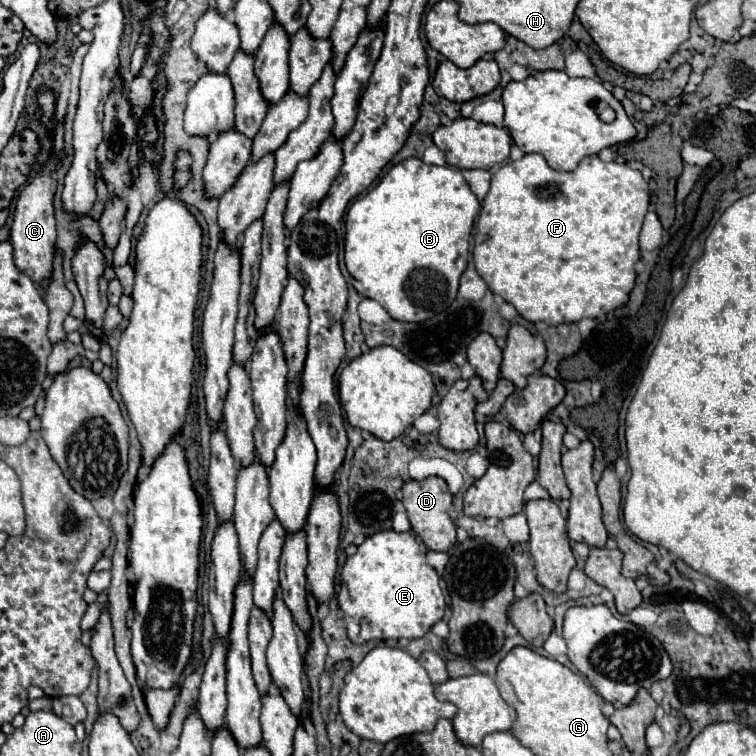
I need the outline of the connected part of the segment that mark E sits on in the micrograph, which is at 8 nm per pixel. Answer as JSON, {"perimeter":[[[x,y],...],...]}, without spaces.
{"perimeter":[[[378,531],[370,535],[356,553],[350,555],[340,571],[340,587],[337,600],[346,621],[348,638],[355,644],[365,644],[370,640],[418,639],[444,617],[446,601],[438,585],[440,577],[426,563],[426,553],[416,541],[414,533],[396,533],[396,531]]]}

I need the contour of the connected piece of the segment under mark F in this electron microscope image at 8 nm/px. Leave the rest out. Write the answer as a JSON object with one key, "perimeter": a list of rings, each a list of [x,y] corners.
{"perimeter":[[[524,155],[518,161],[502,165],[492,175],[490,191],[482,201],[477,218],[474,237],[476,271],[480,271],[480,277],[488,283],[492,293],[512,303],[516,311],[532,323],[544,321],[548,325],[560,325],[576,323],[586,317],[600,317],[628,303],[635,285],[633,260],[636,263],[640,257],[639,235],[648,201],[648,183],[640,171],[630,169],[627,163],[604,163],[592,155],[584,157],[576,171],[564,173],[548,167],[542,155]]]}

